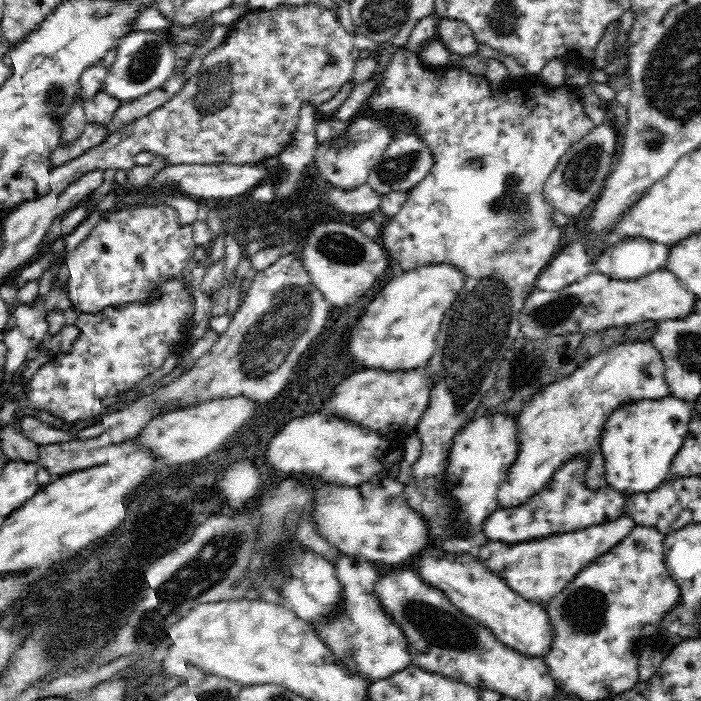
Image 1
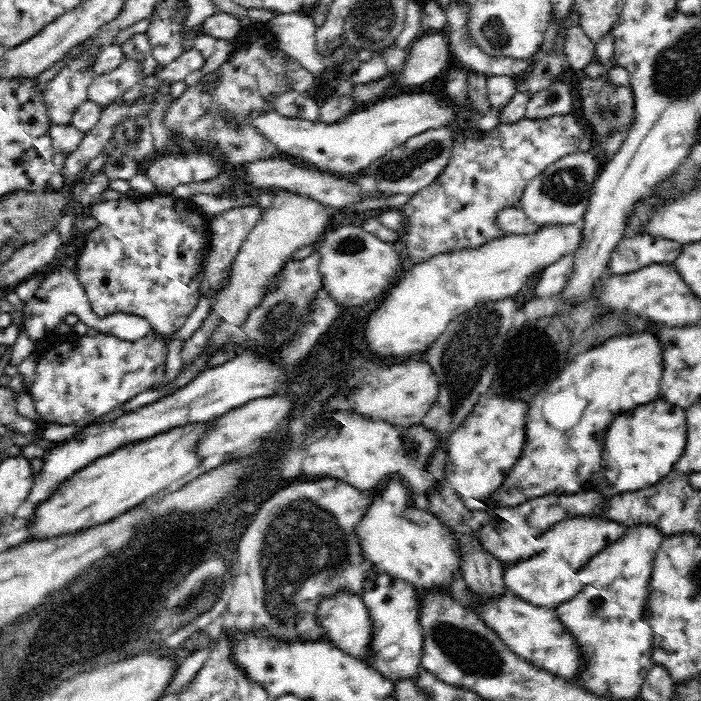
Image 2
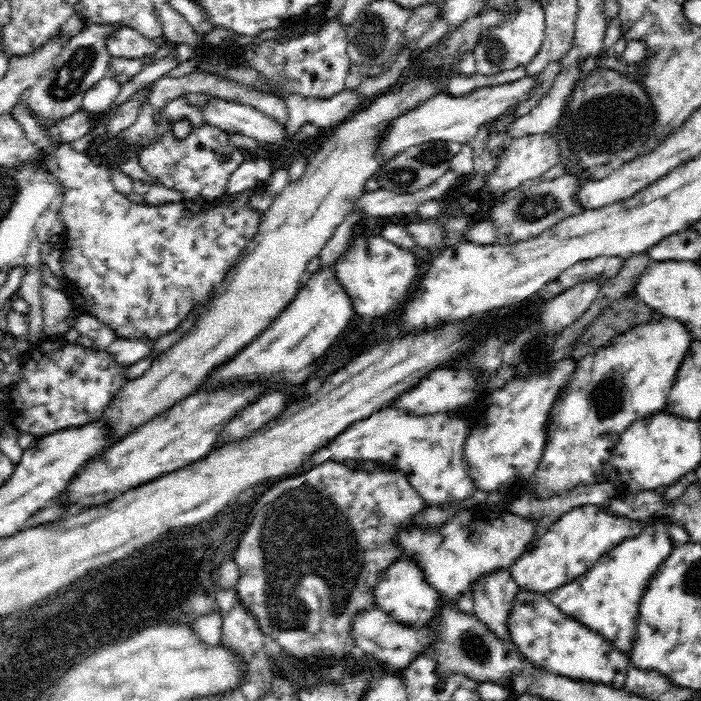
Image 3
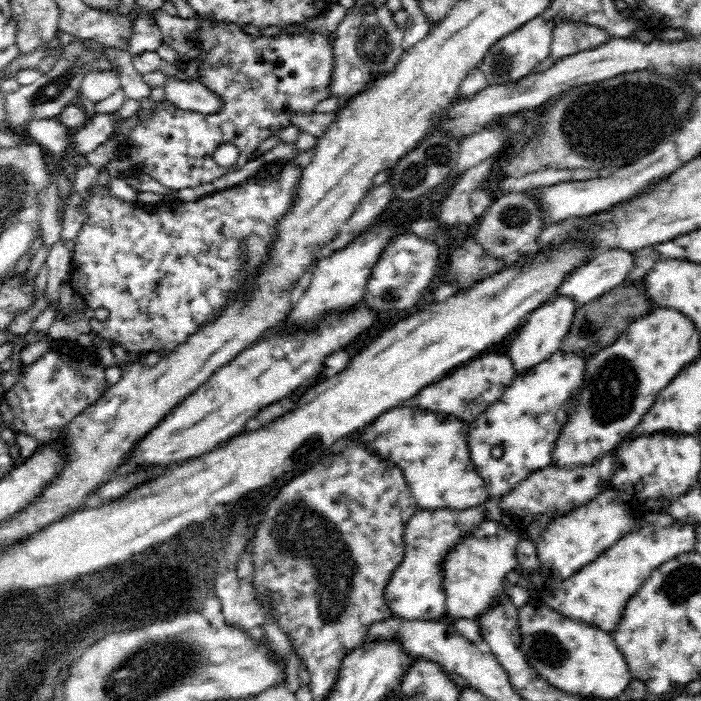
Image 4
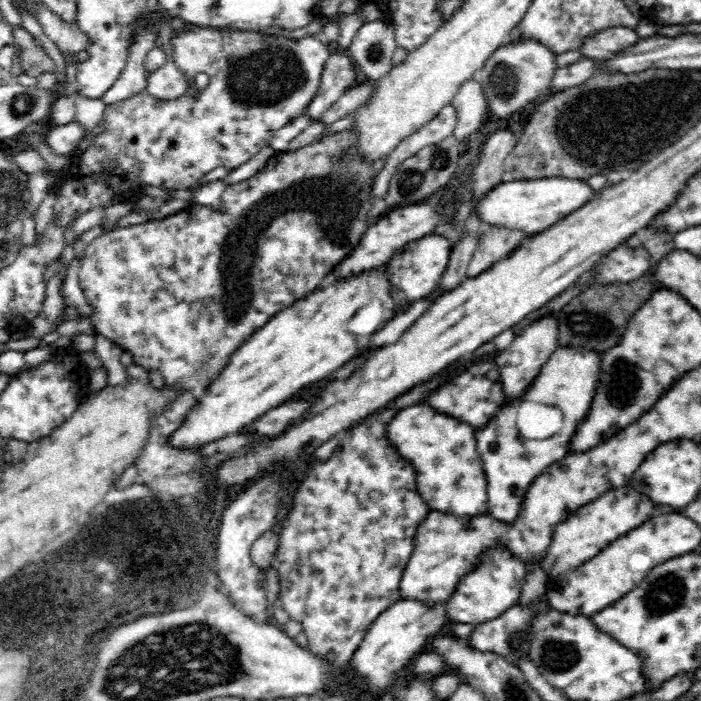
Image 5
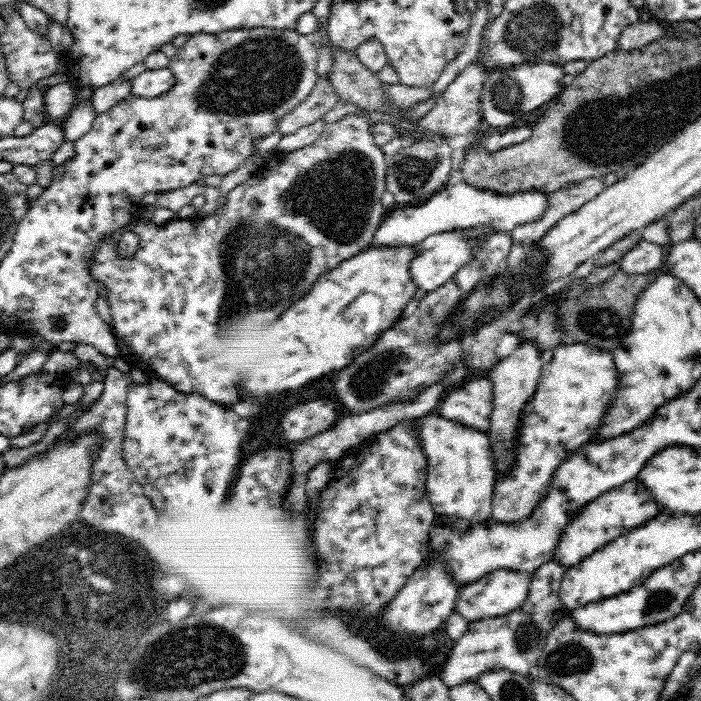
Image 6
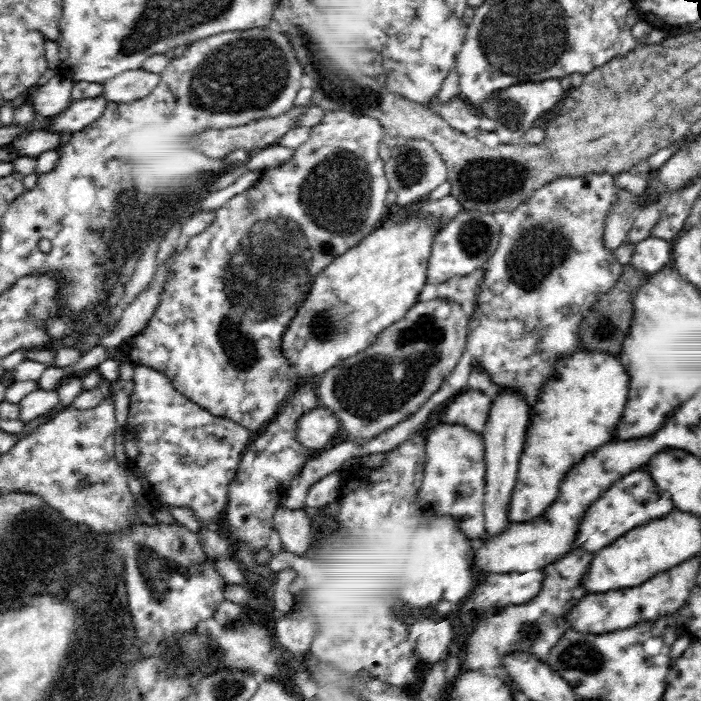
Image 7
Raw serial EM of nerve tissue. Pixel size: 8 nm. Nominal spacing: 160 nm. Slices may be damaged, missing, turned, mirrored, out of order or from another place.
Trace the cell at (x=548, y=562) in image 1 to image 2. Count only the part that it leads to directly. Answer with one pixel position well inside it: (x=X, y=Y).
(x=548, y=580)

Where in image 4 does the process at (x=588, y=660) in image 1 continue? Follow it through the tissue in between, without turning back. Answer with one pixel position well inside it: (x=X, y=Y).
(x=596, y=595)

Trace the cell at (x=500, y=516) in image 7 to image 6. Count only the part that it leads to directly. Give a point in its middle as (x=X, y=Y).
(x=514, y=380)

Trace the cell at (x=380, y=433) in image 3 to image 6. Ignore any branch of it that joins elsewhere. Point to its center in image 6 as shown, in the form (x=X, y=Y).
(x=461, y=467)

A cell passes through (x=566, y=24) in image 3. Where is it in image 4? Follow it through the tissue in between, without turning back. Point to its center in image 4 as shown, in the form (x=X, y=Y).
(x=568, y=38)

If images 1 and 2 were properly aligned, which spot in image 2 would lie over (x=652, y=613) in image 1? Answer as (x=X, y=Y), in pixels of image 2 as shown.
(x=649, y=616)

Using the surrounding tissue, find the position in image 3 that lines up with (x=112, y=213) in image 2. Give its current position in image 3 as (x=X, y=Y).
(x=113, y=222)

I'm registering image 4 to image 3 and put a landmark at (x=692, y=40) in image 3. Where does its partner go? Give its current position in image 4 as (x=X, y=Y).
(x=697, y=36)

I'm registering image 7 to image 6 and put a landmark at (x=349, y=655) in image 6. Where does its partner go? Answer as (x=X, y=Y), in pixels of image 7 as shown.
(x=344, y=658)

